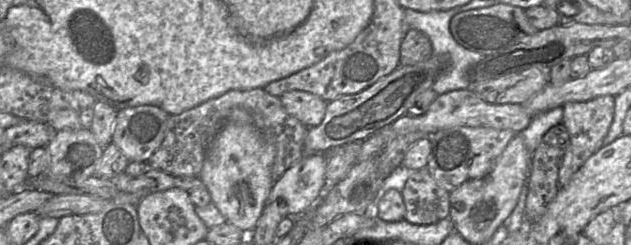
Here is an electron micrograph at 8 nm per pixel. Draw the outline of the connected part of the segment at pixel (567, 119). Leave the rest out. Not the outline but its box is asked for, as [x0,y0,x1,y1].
[558,95,615,187]

